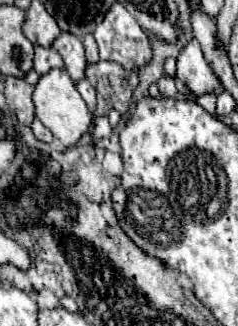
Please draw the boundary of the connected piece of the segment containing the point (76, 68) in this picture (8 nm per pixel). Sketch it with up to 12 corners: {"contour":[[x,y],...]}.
{"contour":[[61,33],[53,41],[73,81],[85,77],[81,37]]}

